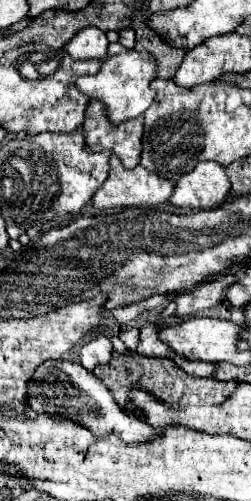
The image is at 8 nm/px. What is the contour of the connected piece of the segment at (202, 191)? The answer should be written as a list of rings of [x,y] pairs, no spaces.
[[[200,162],[176,182],[170,204],[186,210],[216,208],[226,200],[228,192],[230,182],[224,168],[216,162]]]

